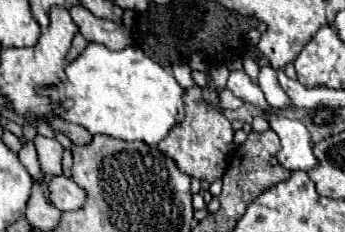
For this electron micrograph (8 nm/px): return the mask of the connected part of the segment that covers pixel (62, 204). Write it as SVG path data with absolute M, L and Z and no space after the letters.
M56 175L50 179L48 195L50 195L50 203L60 211L80 209L86 199L84 189L80 189L72 179L64 175Z

